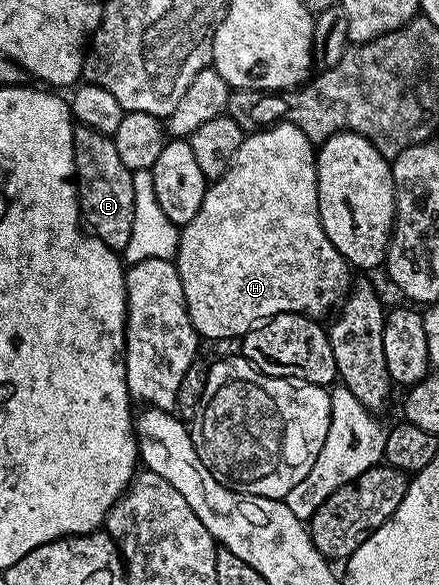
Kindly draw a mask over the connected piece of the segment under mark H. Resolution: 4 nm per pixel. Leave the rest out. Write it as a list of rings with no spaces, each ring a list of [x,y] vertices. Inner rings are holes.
[[[283,121],[275,123],[273,127],[247,134],[243,138],[230,168],[207,186],[206,196],[200,205],[200,213],[196,213],[196,217],[192,217],[192,221],[181,228],[178,237],[176,266],[180,285],[184,289],[188,317],[203,340],[234,338],[237,340],[249,333],[251,327],[261,324],[267,319],[273,319],[275,315],[308,315],[312,319],[321,320],[322,315],[328,314],[327,316],[329,316],[332,309],[341,304],[352,287],[352,282],[350,283],[352,268],[345,257],[336,249],[336,245],[332,245],[332,241],[328,241],[328,233],[324,233],[324,225],[320,221],[320,213],[318,212],[316,147],[299,127]]]

